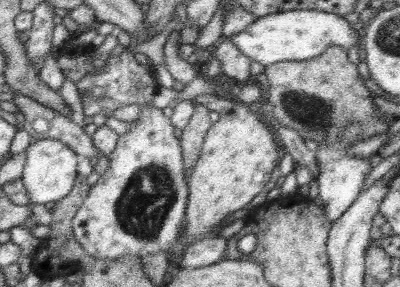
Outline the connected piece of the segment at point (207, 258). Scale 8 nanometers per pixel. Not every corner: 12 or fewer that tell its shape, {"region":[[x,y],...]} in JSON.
{"region":[[198,240],[183,251],[180,267],[196,269],[222,259],[226,240]]}

